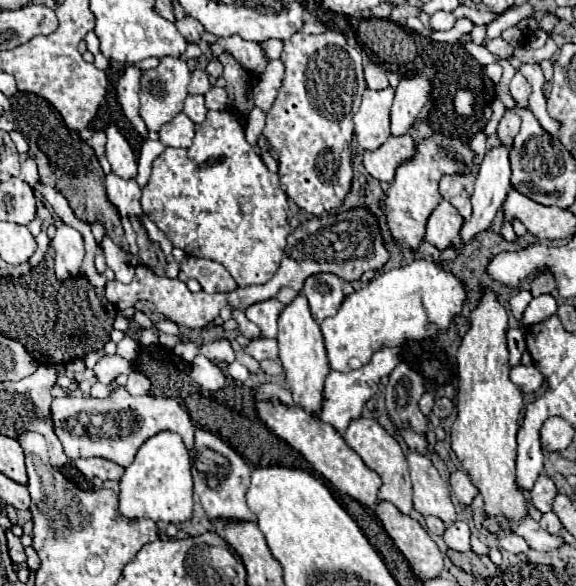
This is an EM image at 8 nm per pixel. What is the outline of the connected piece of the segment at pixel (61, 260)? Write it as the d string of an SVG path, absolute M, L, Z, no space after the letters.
M60 225L56 229L56 237L52 239L52 247L56 251L54 257L56 277L62 281L68 277L76 277L84 259L82 235L70 225Z

